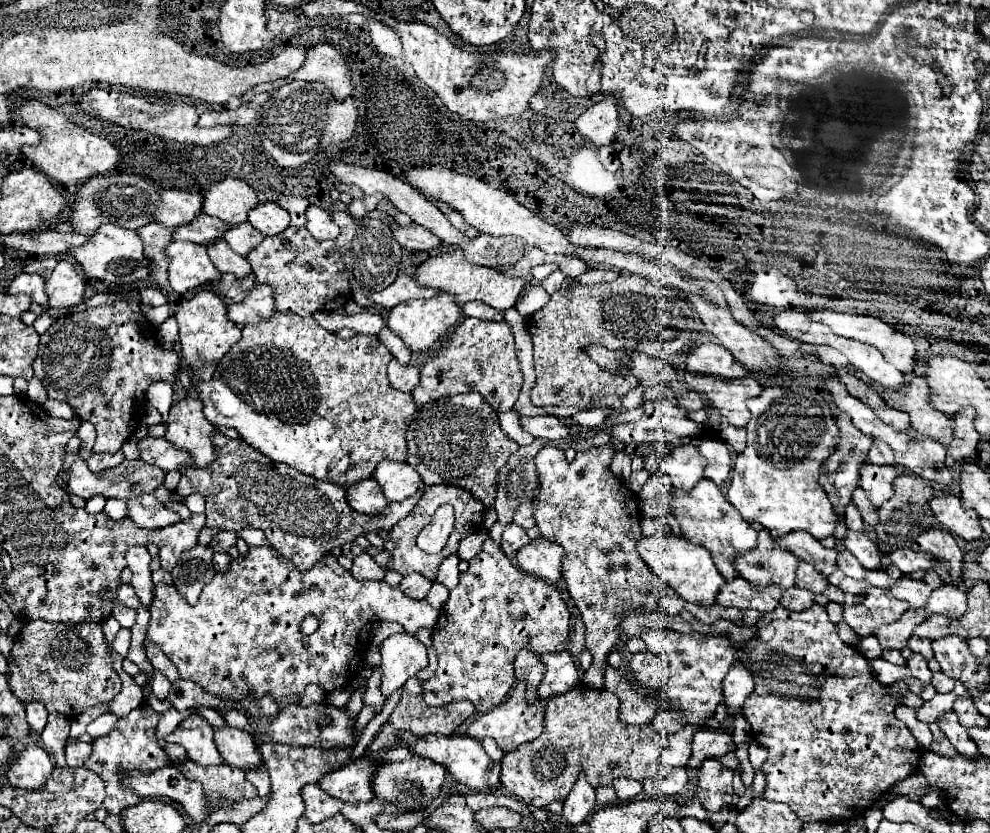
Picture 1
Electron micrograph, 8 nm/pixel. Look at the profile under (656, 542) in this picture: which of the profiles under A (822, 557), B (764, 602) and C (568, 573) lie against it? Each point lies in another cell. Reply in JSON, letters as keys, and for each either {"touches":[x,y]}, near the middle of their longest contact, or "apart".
{"A":"apart","B":{"touches":[718,591]},"C":{"touches":[645,562]}}

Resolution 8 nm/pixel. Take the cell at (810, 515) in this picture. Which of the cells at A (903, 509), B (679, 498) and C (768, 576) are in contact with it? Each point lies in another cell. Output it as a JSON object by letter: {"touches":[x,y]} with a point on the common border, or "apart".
{"A":"apart","B":{"touches":[737,510]},"C":{"touches":[769,533]}}

